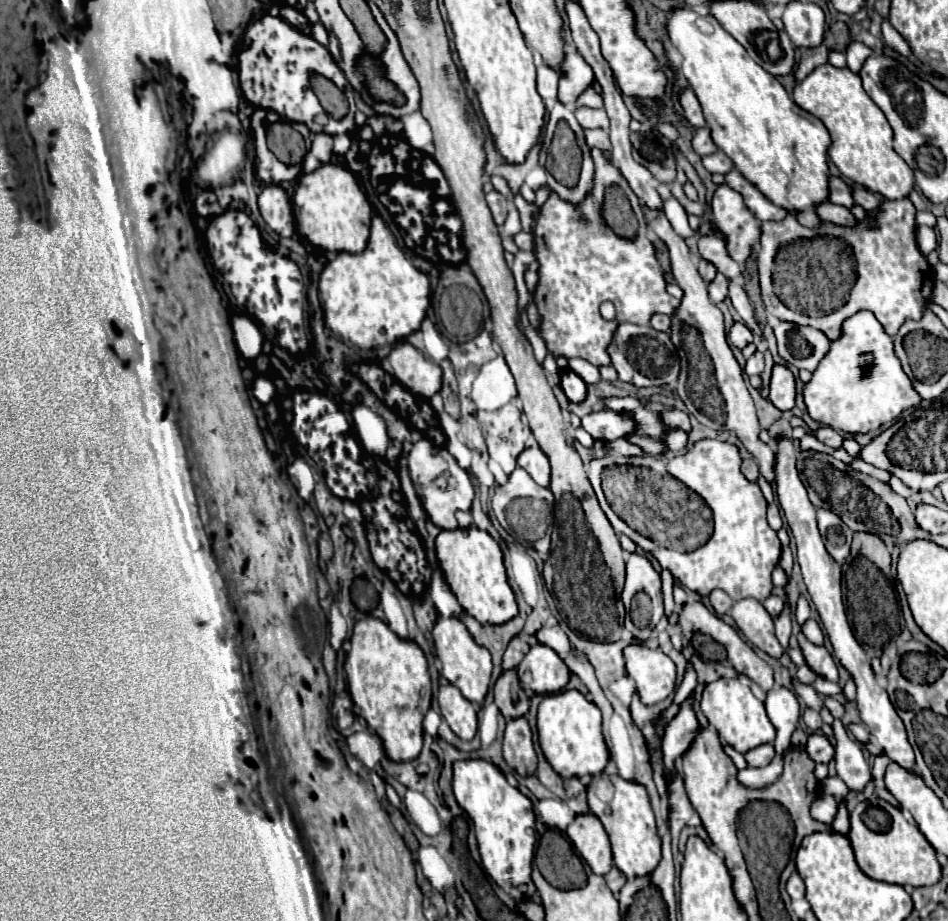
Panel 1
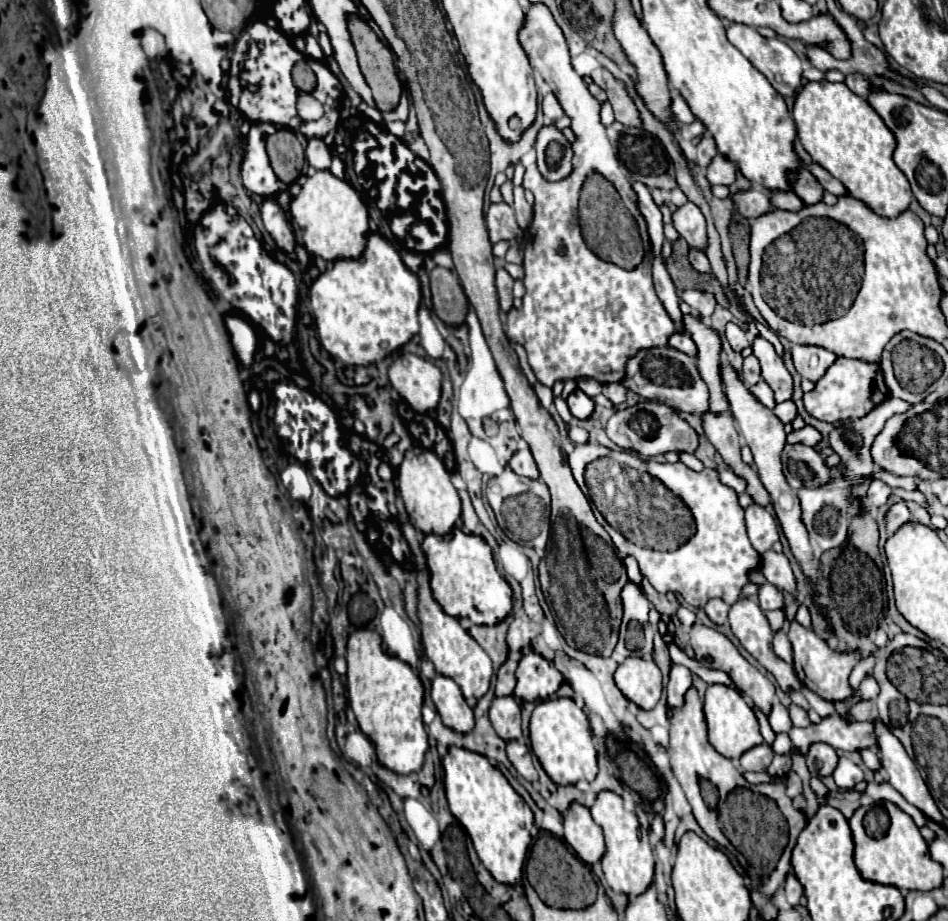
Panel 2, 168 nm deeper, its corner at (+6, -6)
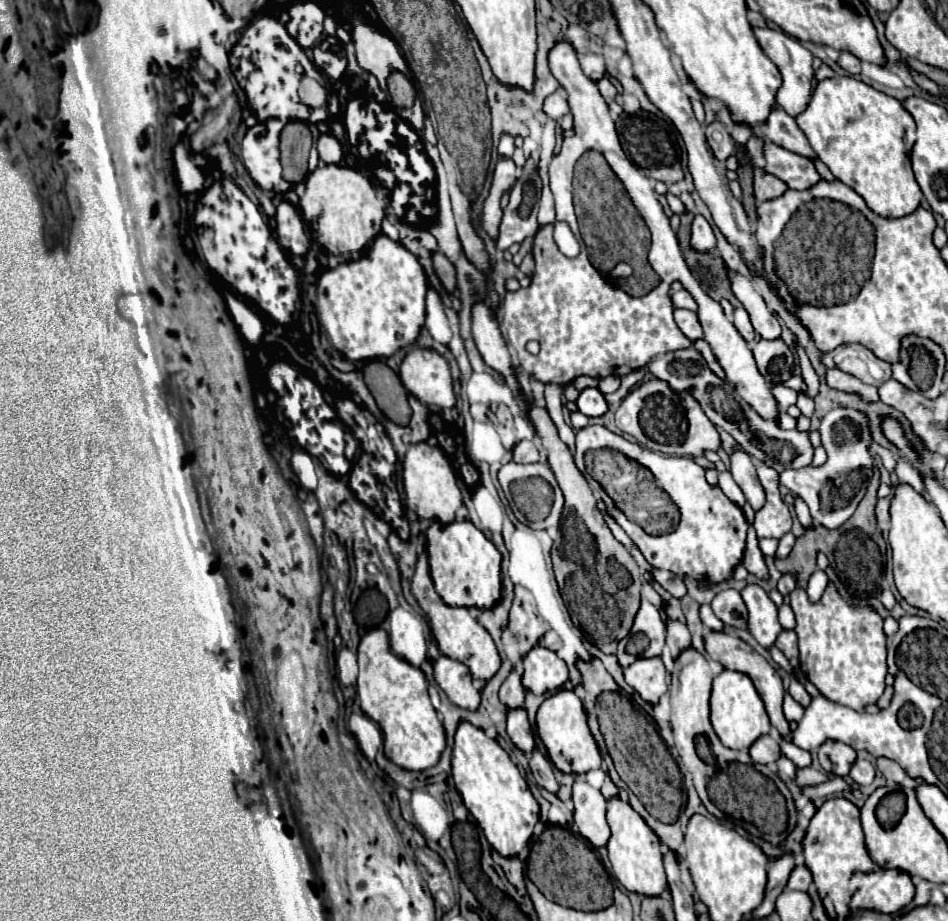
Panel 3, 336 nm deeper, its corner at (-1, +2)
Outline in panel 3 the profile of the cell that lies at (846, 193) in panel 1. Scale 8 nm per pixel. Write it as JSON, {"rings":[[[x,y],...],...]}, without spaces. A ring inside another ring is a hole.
{"rings":[[[767,143],[765,145],[765,159],[767,159],[765,171],[783,179],[789,185],[789,189],[803,191],[803,189],[809,189],[821,181],[821,175],[817,173],[813,161],[809,161],[801,155],[795,155],[779,145]]]}

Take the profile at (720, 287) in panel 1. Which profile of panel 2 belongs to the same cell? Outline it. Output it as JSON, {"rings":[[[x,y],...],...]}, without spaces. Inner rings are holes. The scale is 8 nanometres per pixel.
{"rings":[[[680,291],[678,297],[680,297],[680,301],[688,303],[702,319],[710,319],[710,315],[716,309],[714,297],[710,293],[704,293],[704,291]]]}

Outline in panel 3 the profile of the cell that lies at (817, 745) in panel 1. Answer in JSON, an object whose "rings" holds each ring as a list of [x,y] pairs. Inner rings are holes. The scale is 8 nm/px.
{"rings":[[[833,739],[825,741],[817,753],[819,753],[821,767],[839,777],[845,777],[851,769],[851,763],[857,759],[857,753],[849,745]]]}

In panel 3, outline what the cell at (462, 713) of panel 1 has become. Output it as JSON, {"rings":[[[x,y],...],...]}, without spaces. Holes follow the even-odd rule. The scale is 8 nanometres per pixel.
{"rings":[[[445,655],[435,661],[435,681],[445,691],[449,701],[461,709],[475,711],[479,707],[479,691],[473,687],[469,669]]]}

